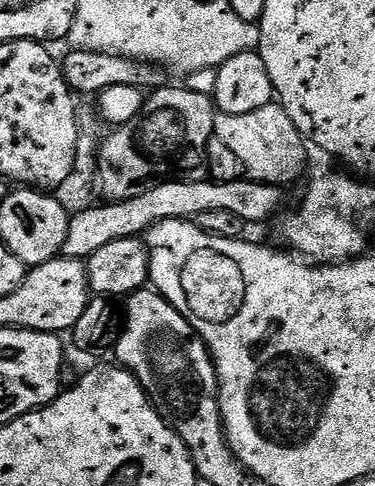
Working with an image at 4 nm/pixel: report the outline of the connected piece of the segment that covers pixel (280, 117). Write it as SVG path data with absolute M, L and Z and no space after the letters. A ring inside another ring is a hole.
M279 104L257 108L256 111L246 112L242 116L217 113L214 137L231 148L234 156L238 156L238 161L242 163L245 175L254 182L288 188L291 182L296 182L303 176L304 169L308 166L309 147L306 139Z

